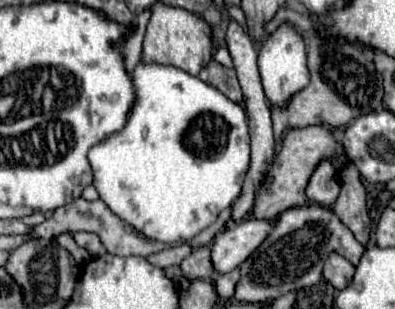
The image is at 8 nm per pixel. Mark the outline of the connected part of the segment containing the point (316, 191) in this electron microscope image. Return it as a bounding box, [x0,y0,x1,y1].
[306,165,340,207]

